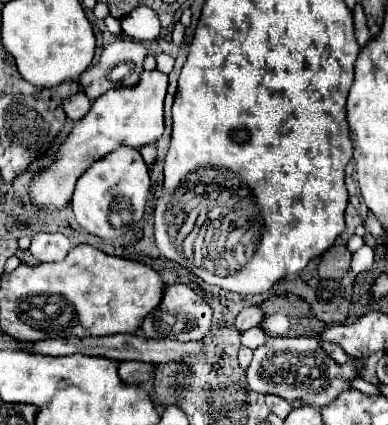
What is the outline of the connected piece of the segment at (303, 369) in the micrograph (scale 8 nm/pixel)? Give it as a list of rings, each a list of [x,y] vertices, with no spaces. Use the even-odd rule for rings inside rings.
[[[270,337],[262,347],[254,351],[254,359],[246,371],[248,385],[256,393],[274,393],[288,401],[302,399],[306,405],[324,407],[338,397],[340,391],[348,389],[348,381],[358,377],[360,363],[352,361],[338,367],[328,355],[324,355],[320,343],[314,337]]]

